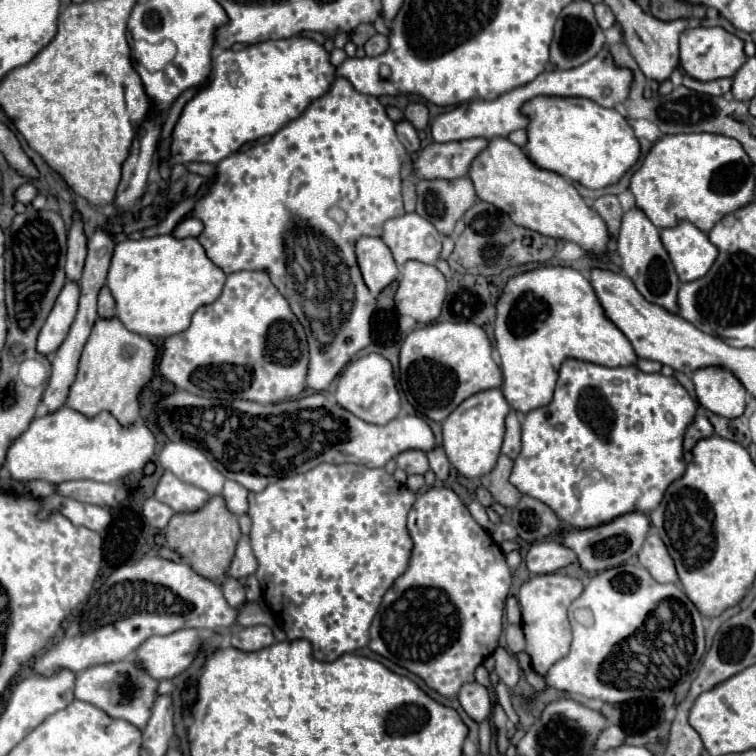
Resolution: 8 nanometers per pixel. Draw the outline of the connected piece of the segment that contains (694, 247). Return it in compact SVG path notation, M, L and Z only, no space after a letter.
M690 221L662 229L660 237L682 283L704 277L718 255L718 249L710 243L708 235Z

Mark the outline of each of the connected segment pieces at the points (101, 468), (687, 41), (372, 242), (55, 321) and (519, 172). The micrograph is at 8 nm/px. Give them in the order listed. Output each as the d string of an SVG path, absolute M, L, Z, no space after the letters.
M62 407L46 417L34 419L30 427L16 437L6 451L2 469L14 481L48 481L62 483L70 479L92 479L100 483L116 483L132 471L140 471L152 457L156 441L144 423L122 427L110 413L100 413L92 421L82 413Z
M694 27L680 35L680 65L692 79L714 81L722 77L734 77L744 61L744 41L722 27Z
M360 237L356 243L356 257L364 283L374 295L398 277L392 253L380 237Z
M66 283L64 289L60 291L46 323L42 325L40 333L38 333L38 353L40 355L52 355L60 343L66 339L68 335L68 329L76 317L76 311L78 311L78 295L80 295L80 289L76 283Z
M494 137L488 141L486 149L482 149L476 161L472 161L468 179L474 183L478 199L496 205L520 227L546 237L574 241L592 255L598 255L604 247L608 247L606 223L584 203L576 187L562 175L536 167L524 151L506 137Z

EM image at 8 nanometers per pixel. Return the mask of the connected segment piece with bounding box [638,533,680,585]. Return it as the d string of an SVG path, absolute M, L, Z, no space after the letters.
M652 533L646 537L638 559L640 559L640 565L646 567L656 581L674 583L674 585L680 583L680 577L676 577L676 567L672 565L672 557L668 555L668 549L660 541L658 533Z

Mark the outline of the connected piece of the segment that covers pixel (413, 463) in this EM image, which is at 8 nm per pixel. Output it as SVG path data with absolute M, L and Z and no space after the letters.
M408 449L404 453L400 453L396 457L396 465L400 469L404 469L408 475L412 473L420 473L424 475L428 471L428 459L426 459L426 453L424 451L418 451L418 449Z

